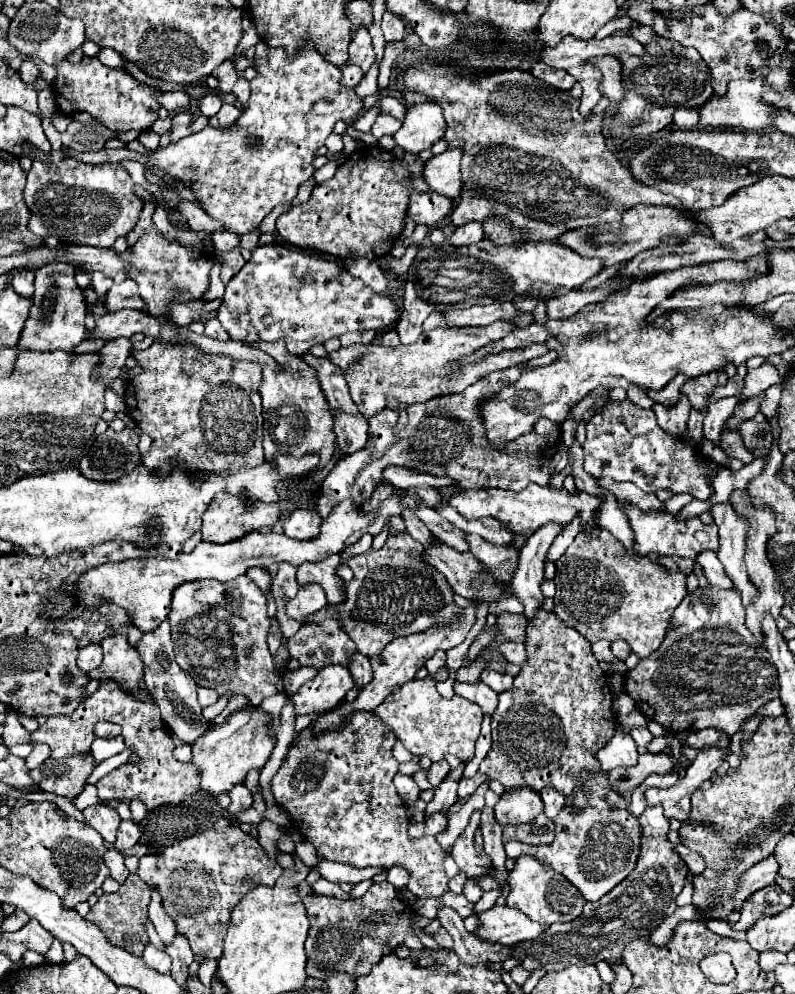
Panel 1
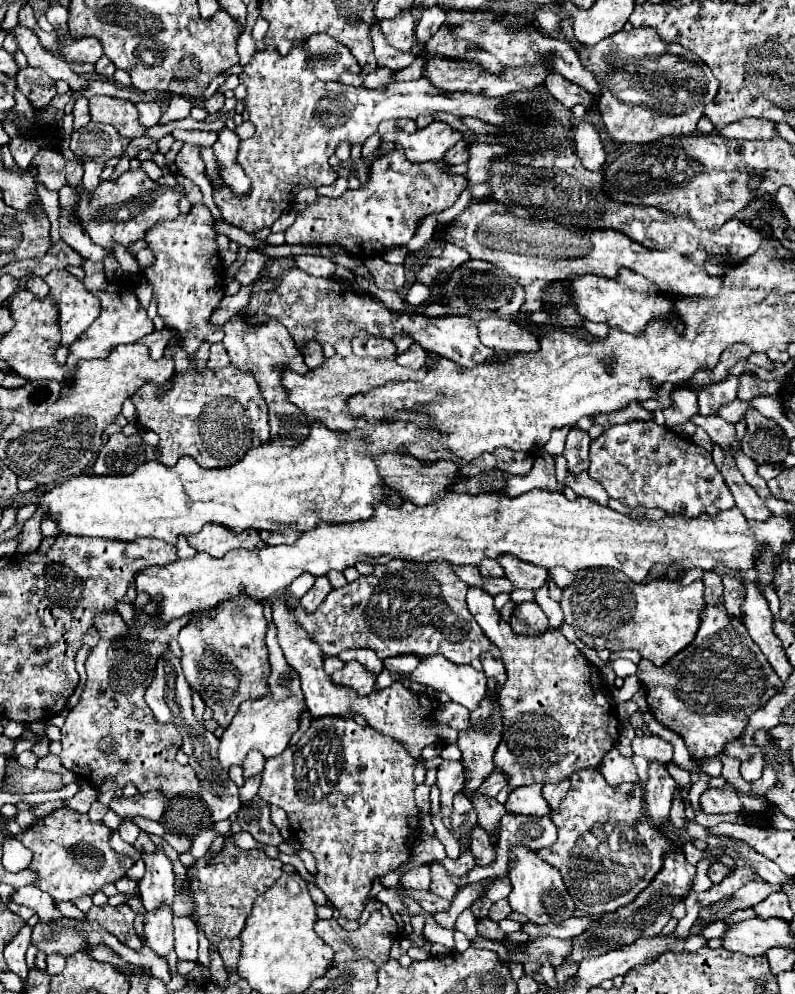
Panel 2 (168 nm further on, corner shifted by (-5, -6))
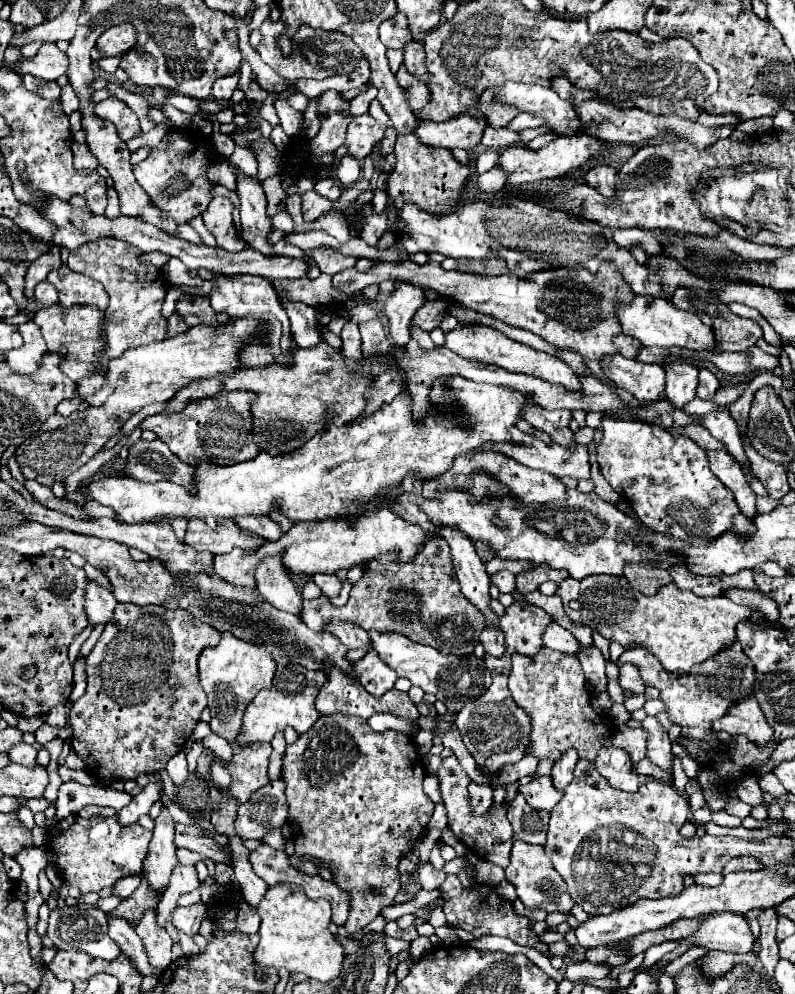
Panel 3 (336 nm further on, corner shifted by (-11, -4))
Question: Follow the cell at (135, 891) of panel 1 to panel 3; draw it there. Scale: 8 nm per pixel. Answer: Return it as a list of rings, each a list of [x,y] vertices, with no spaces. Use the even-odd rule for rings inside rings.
[[[143,874],[141,875],[141,886],[129,896],[125,898],[115,910],[109,912],[109,918],[125,918],[131,926],[137,926],[137,922],[141,920],[143,912],[147,908],[155,908],[155,904],[159,902],[159,894],[149,890],[149,884]]]

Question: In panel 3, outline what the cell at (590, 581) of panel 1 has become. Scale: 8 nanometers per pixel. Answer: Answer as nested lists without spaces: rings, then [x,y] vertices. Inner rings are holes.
[[[591,576],[581,580],[581,624],[593,628],[603,638],[619,642],[623,648],[645,648],[659,658],[665,670],[689,672],[693,664],[707,660],[735,640],[735,626],[749,618],[749,608],[733,604],[729,598],[701,598],[693,592],[667,584],[655,596],[645,596],[629,586],[623,576]]]

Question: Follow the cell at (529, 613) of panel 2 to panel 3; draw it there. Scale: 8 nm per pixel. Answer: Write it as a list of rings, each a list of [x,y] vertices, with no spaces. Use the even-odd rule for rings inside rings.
[[[551,622],[547,630],[543,632],[543,646],[565,652],[565,654],[577,654],[579,650],[579,642],[575,640],[575,636],[563,626],[559,626],[557,622]]]

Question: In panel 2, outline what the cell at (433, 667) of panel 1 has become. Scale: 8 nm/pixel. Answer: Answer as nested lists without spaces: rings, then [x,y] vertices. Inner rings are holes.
[[[429,654],[417,658],[419,666],[411,674],[405,674],[411,682],[443,692],[449,696],[451,702],[457,702],[467,710],[477,708],[481,698],[485,698],[487,692],[485,672],[477,672],[473,666],[467,664],[461,666],[453,664],[445,660],[445,656],[441,654]]]

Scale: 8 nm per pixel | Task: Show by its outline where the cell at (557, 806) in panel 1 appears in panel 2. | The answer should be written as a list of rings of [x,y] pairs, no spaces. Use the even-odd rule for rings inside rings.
[[[563,780],[559,784],[543,784],[543,796],[551,808],[557,808],[557,804],[565,798],[569,786],[571,786],[569,780]]]

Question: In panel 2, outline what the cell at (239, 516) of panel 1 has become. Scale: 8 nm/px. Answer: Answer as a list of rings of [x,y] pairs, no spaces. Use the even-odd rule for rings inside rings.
[[[207,524],[197,536],[187,536],[189,546],[197,552],[207,552],[215,558],[225,556],[229,550],[245,548],[255,550],[263,548],[265,544],[259,540],[257,532],[229,532],[227,528],[217,528],[217,524]]]

